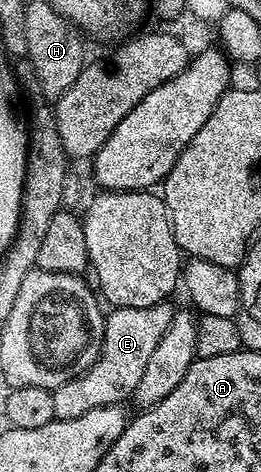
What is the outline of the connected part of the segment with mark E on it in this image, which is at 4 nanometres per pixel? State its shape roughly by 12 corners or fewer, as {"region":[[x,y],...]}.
{"region":[[172,304],[114,308],[86,373],[52,390],[56,420],[128,402]]}

